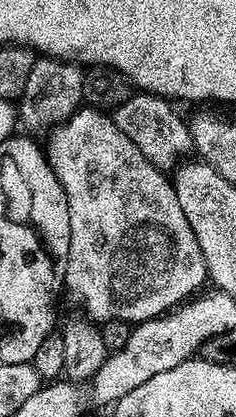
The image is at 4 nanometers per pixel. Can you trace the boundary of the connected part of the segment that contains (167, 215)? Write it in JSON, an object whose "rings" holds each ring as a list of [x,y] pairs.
{"rings":[[[83,106],[73,112],[63,124],[53,125],[48,135],[50,135],[50,141],[45,141],[44,144],[46,158],[50,161],[60,186],[64,186],[64,194],[68,198],[70,245],[64,280],[68,288],[78,295],[79,302],[86,307],[85,315],[94,322],[123,320],[133,326],[141,324],[144,320],[153,320],[155,316],[161,316],[170,309],[178,307],[187,298],[193,297],[203,287],[201,284],[207,283],[206,263],[204,254],[200,254],[200,242],[196,242],[196,234],[192,234],[192,226],[188,226],[188,218],[184,218],[184,210],[180,210],[180,198],[176,198],[171,177],[163,169],[152,166],[152,162],[148,162],[148,158],[144,158],[144,154],[140,154],[140,150],[136,150],[136,145],[124,135],[124,130],[116,126],[113,115],[105,111]]]}

